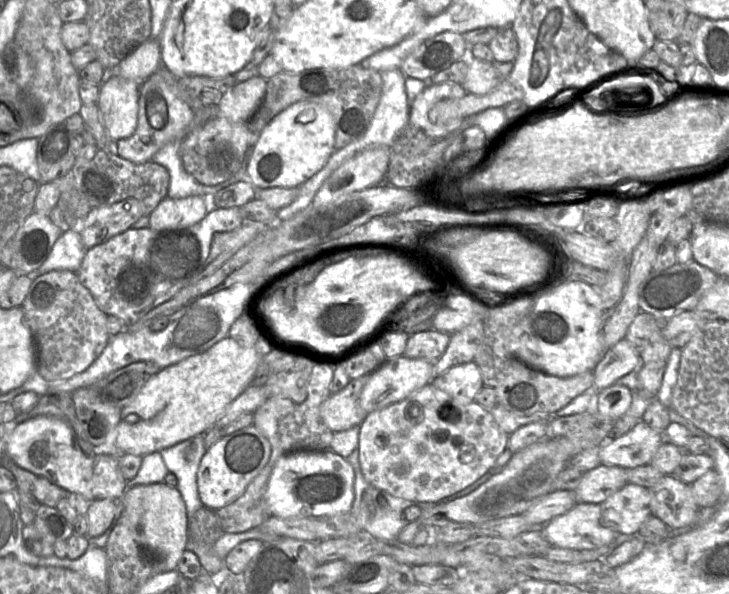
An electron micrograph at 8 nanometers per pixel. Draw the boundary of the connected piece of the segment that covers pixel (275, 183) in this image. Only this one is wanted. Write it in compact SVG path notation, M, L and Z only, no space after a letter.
M308 101L294 103L277 114L261 132L249 157L247 175L256 190L300 187L325 166L334 145L335 122L329 111Z

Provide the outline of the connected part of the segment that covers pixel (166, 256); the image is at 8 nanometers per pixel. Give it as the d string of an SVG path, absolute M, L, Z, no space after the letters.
M240 207L213 208L198 223L183 229L153 230L129 228L108 241L87 250L77 272L80 282L90 291L97 306L108 316L120 318L126 326L136 323L158 305L194 282L194 277L209 256L214 235L237 229L245 222Z

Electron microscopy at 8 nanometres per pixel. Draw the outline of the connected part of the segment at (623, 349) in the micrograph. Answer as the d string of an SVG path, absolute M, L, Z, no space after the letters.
M623 338L605 350L603 357L594 368L592 389L598 393L633 370L639 371L643 366L644 362L638 348Z

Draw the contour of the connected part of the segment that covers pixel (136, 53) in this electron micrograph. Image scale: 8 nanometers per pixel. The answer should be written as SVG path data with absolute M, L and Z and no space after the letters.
M148 39L123 59L113 72L142 83L161 66L159 41Z

